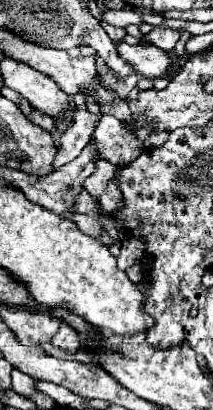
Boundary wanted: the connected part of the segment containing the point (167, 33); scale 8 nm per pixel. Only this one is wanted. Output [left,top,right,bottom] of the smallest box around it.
[143,26,181,52]

